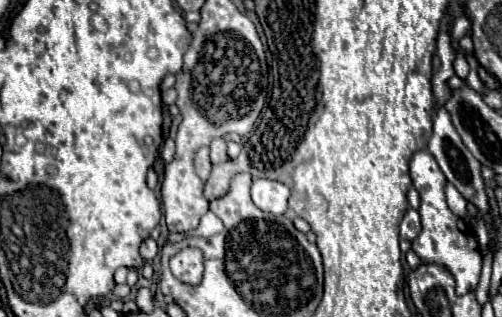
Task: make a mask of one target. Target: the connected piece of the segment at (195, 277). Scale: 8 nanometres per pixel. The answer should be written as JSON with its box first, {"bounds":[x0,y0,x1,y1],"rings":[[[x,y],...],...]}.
{"bounds":[170,247,204,285],"rings":[[[184,247],[170,259],[170,271],[188,285],[200,285],[204,273],[204,255],[196,247]]]}

